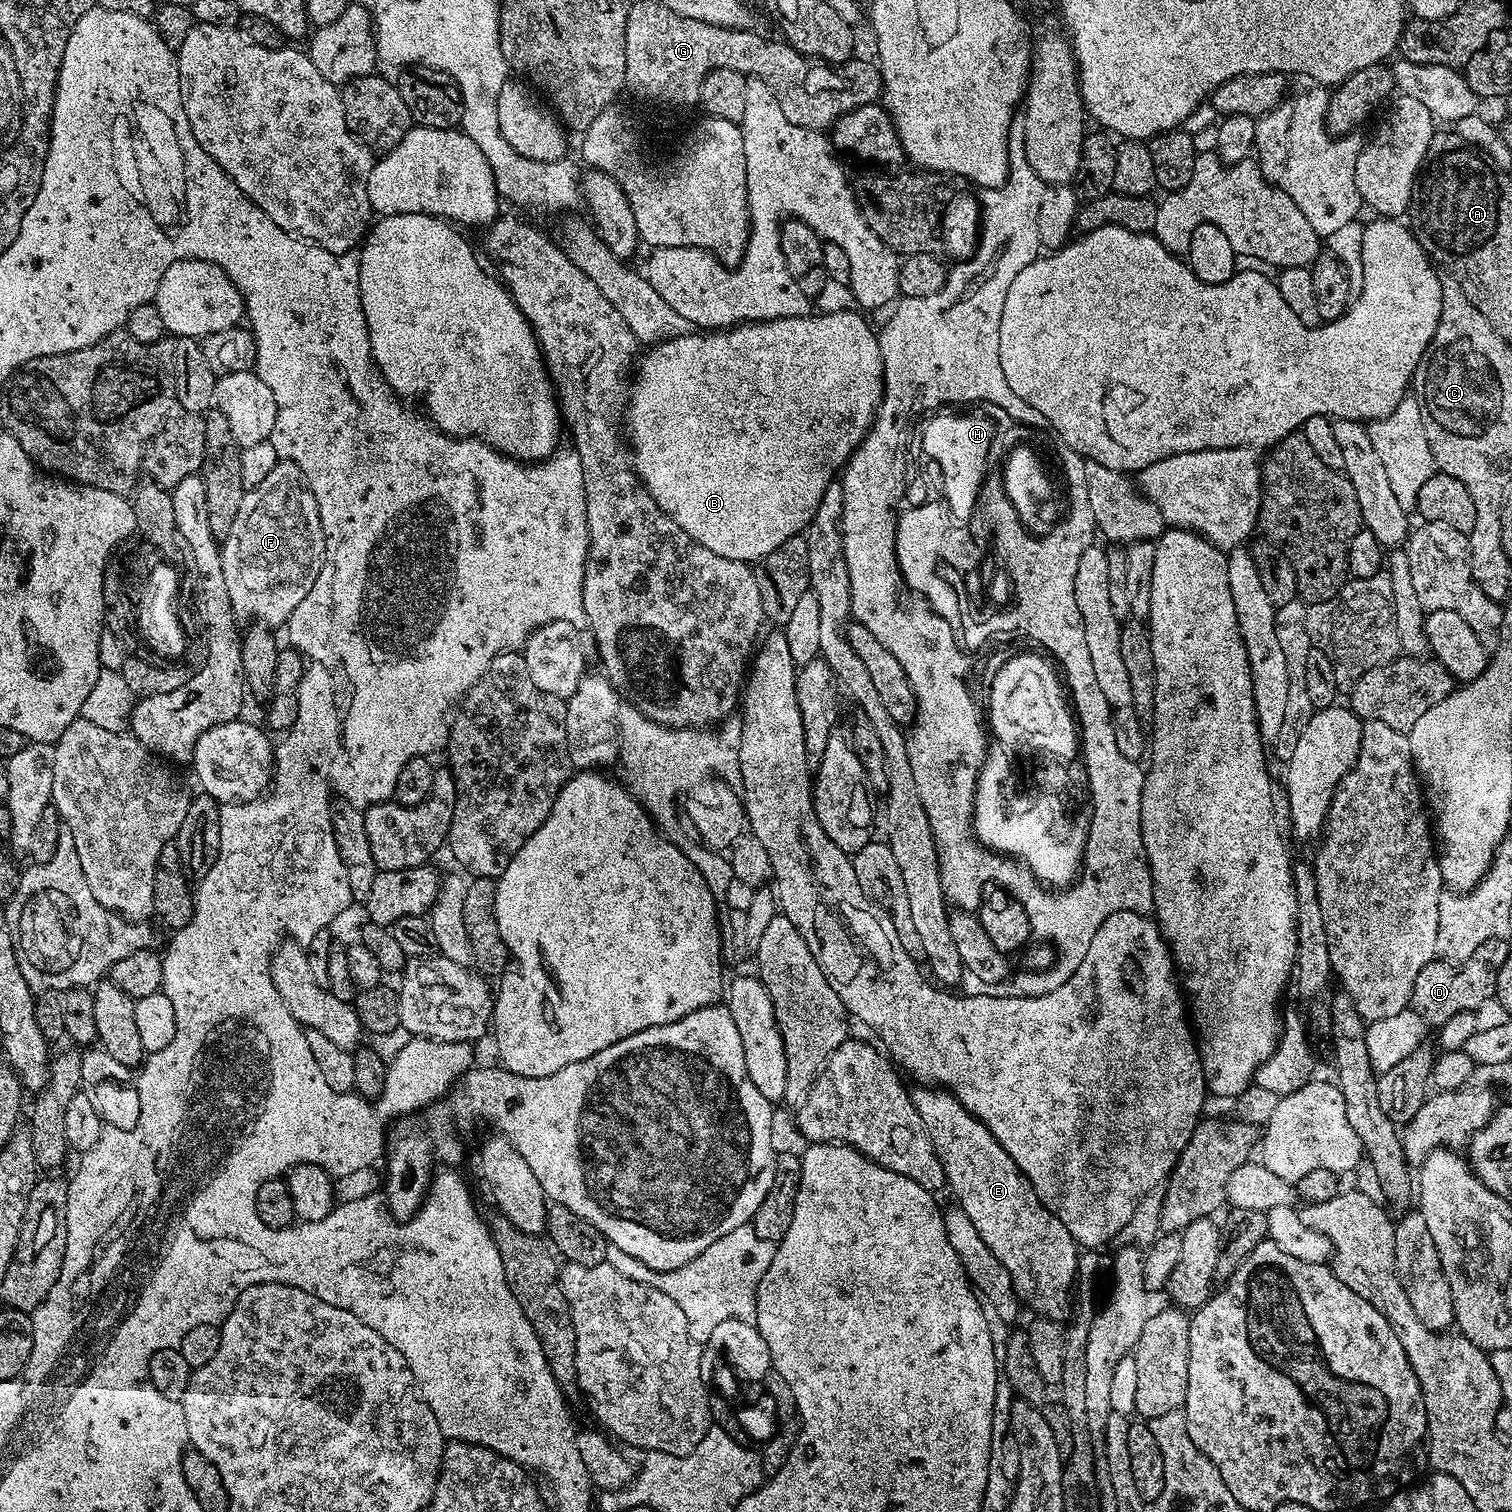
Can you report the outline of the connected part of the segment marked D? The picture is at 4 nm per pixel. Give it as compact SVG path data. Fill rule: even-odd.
M1507 939L1491 940L1482 946L1468 960L1453 962L1439 958L1431 960L1414 978L1411 1009L1418 1013L1430 1026L1446 1023L1454 1014L1475 1012L1482 1002L1493 999L1496 994L1498 970L1502 970L1502 962L1506 962L1506 954L1510 950Z

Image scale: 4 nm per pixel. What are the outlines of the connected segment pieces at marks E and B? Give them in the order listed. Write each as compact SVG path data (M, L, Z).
M935 1086L913 1087L910 1095L914 1110L918 1110L918 1118L922 1118L922 1126L930 1138L932 1149L940 1159L947 1187L952 1187L952 1192L956 1195L958 1208L973 1222L991 1254L998 1258L1002 1266L1006 1266L1019 1299L1027 1307L1029 1304L1036 1311L1037 1317L1064 1322L1072 1312L1068 1291L1070 1294L1074 1288L1078 1255L1078 1245L1070 1230L1066 1230L1066 1226L1062 1226L1057 1216L1041 1202L1022 1170L1018 1170L1014 1158L1010 1158L1010 1154L1002 1150L994 1134L990 1134L988 1127L974 1118L974 1114L970 1114L970 1110L966 1110L966 1106L962 1106L956 1096Z
M856 310L846 312L820 312L819 314L795 316L794 318L757 320L755 322L737 324L719 330L692 330L683 336L674 336L653 343L651 347L649 347L652 349L650 349L645 356L643 353L643 355L639 357L638 371L635 373L634 383L630 388L628 406L626 409L626 436L630 441L632 466L636 469L636 475L639 476L640 480L644 483L644 488L654 498L654 502L658 502L660 509L666 514L670 514L670 518L674 518L674 522L678 522L678 526L682 526L682 530L686 530L686 534L690 534L690 538L694 538L694 542L706 546L706 550L714 550L714 554L722 554L722 558L734 558L735 560L742 560L745 562L758 562L766 554L770 554L770 550L782 546L782 542L786 542L786 538L799 536L807 529L815 516L815 512L818 510L819 503L822 502L822 496L826 492L826 488L837 479L838 473L843 469L844 465L847 464L848 459L852 457L852 452L864 441L864 435L867 434L869 428L872 427L874 421L877 419L880 410L880 401L884 398L884 359L880 353L880 342L874 328L872 332L871 326L868 325L859 314L861 315L861 313Z

